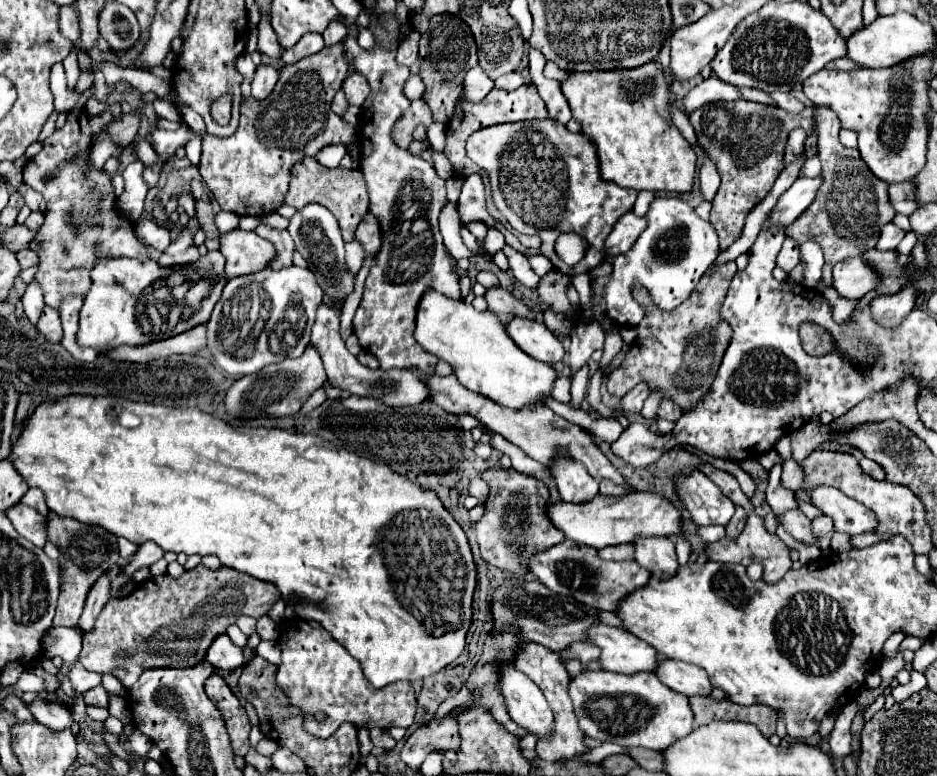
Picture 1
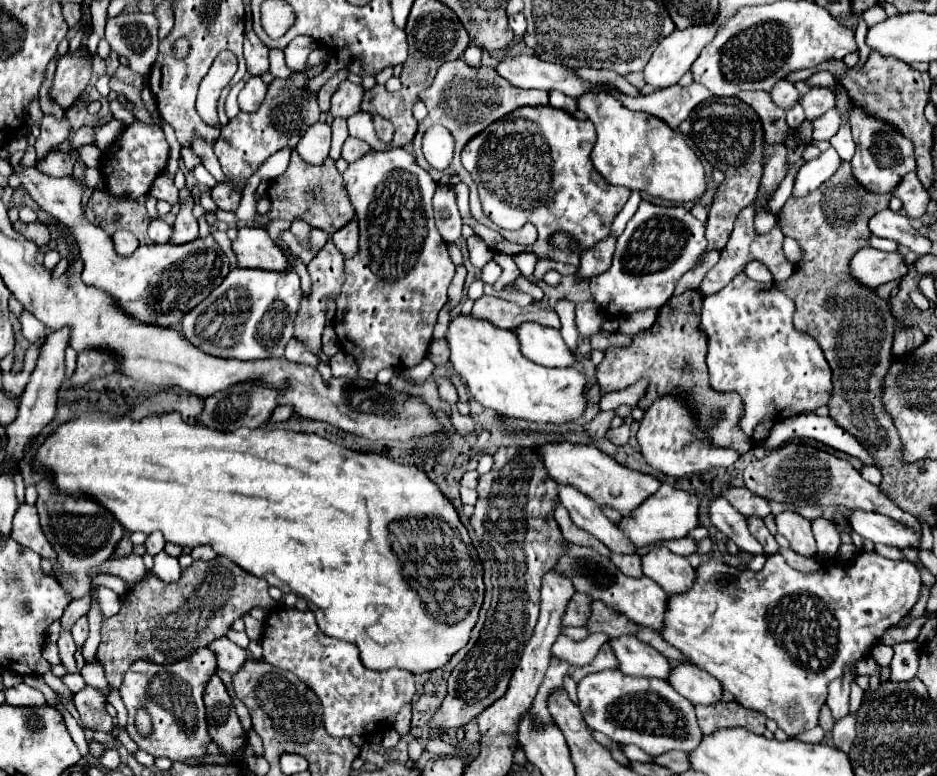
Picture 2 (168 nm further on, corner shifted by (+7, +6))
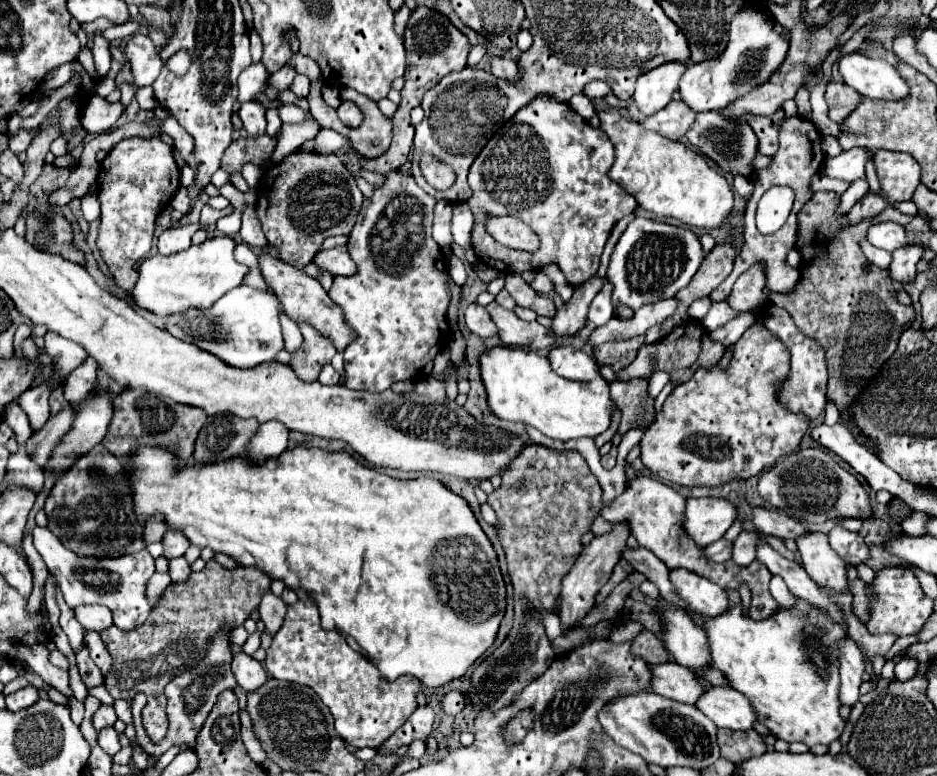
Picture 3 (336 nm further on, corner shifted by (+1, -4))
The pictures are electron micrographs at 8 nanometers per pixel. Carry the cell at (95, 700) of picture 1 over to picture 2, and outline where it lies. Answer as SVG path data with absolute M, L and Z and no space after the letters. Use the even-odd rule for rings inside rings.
M86 687L74 695L74 705L80 713L80 725L92 731L110 733L113 729L113 719L106 711L106 697L94 687Z

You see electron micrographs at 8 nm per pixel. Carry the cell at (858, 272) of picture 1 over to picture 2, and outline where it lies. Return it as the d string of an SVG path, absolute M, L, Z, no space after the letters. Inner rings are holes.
M860 249L850 261L854 279L866 287L880 287L888 281L900 279L908 273L908 265L898 251L886 253L878 249Z

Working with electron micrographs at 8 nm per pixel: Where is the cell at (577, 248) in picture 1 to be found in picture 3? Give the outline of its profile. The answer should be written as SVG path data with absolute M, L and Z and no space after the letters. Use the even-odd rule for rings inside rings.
M590 277L586 283L574 289L574 295L564 303L552 319L552 329L556 335L576 335L586 325L586 311L594 295L602 289L604 277Z

